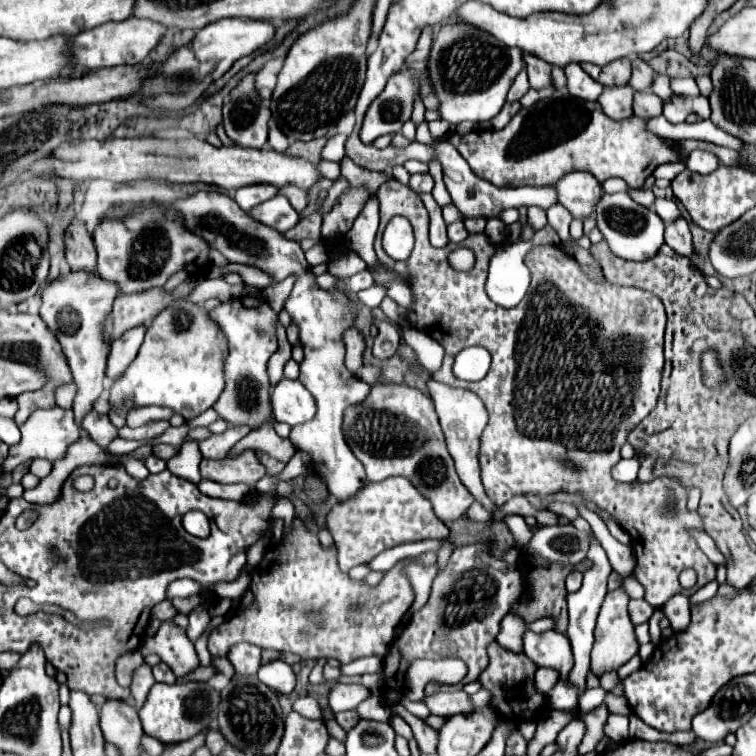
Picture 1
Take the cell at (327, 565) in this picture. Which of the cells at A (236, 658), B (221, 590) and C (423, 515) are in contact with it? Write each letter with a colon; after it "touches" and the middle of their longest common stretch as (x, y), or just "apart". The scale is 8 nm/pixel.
A: touches (246, 643)
B: touches (248, 584)
C: touches (337, 561)

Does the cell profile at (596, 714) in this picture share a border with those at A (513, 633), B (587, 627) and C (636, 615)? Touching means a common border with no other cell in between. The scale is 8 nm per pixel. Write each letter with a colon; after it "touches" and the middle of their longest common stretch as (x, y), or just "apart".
A: apart
B: apart
C: apart

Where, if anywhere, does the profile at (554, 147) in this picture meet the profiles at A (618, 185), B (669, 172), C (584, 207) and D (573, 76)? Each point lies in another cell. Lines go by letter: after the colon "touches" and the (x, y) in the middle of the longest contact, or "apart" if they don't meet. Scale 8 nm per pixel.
A: touches (618, 177)
B: touches (662, 163)
C: touches (580, 170)
D: touches (580, 98)

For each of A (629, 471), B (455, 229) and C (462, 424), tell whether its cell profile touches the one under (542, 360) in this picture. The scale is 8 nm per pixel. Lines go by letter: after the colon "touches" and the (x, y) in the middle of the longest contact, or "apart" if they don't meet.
A: touches (617, 479)
B: touches (461, 241)
C: touches (480, 438)

